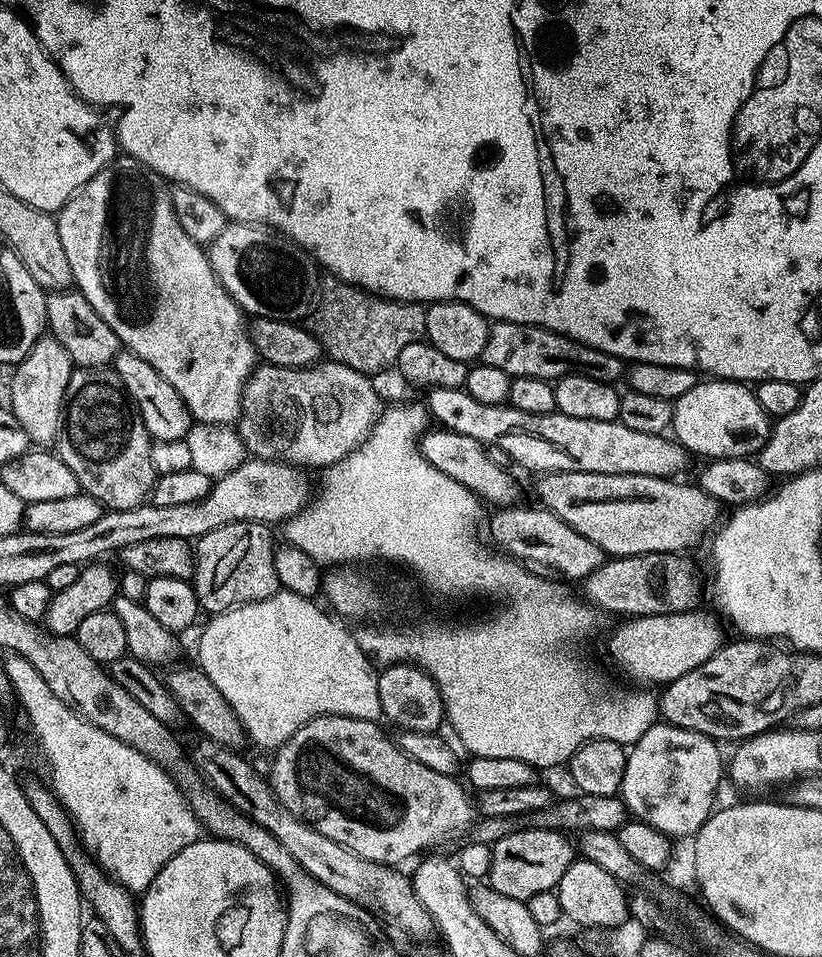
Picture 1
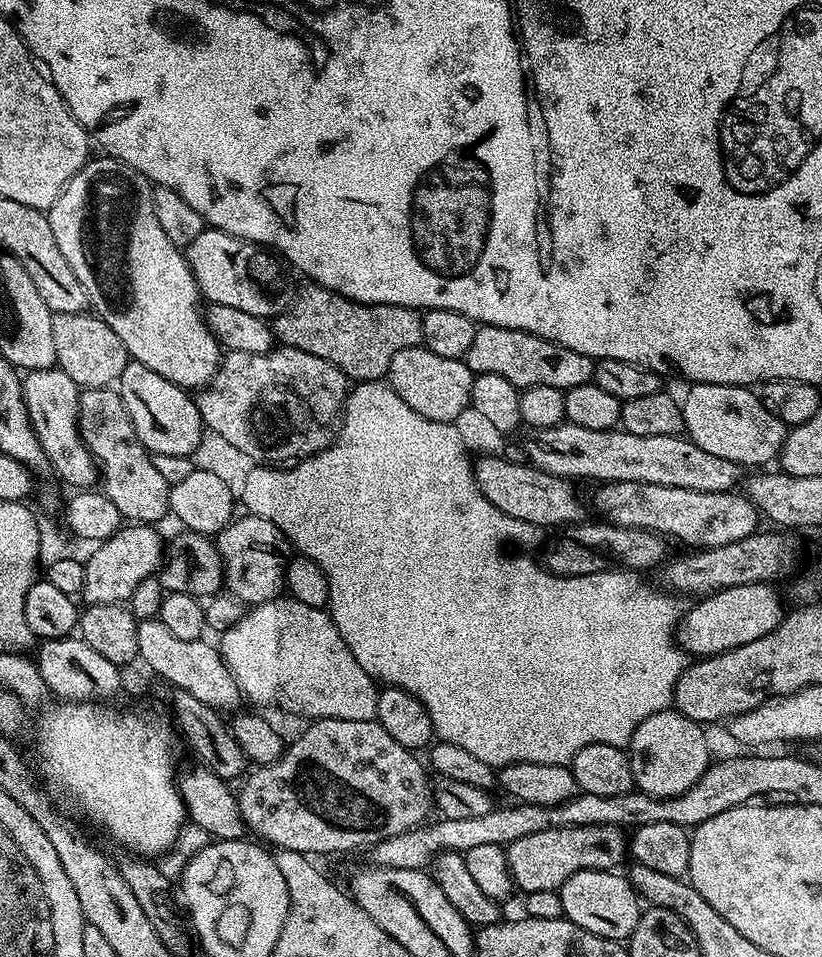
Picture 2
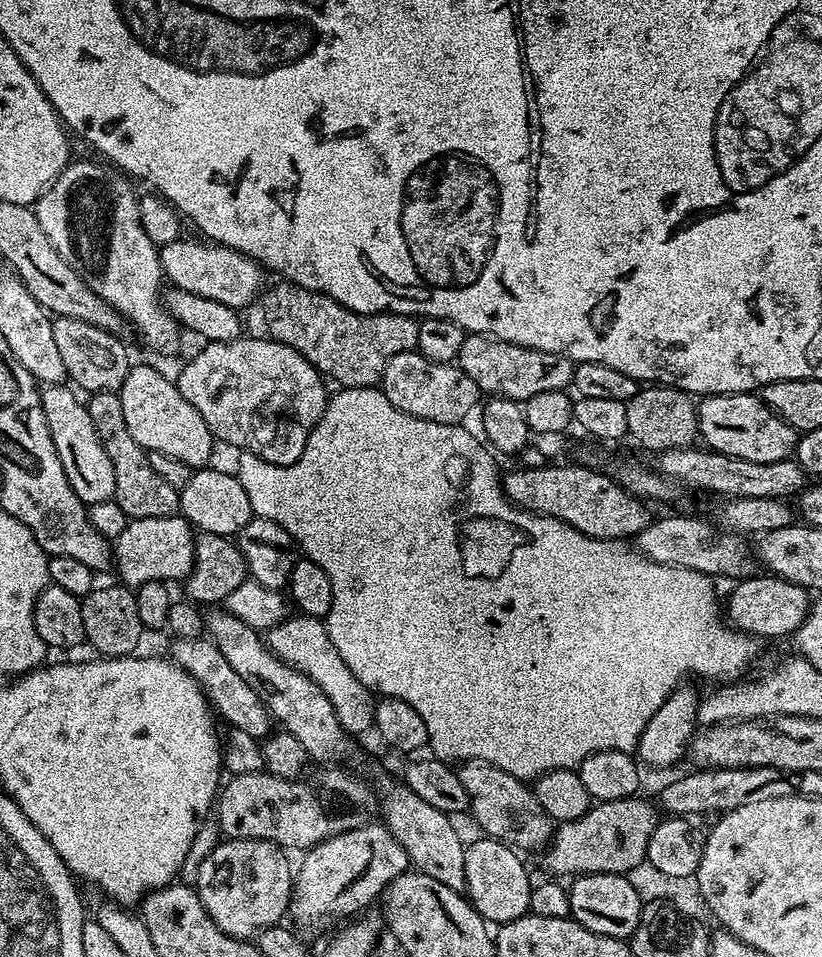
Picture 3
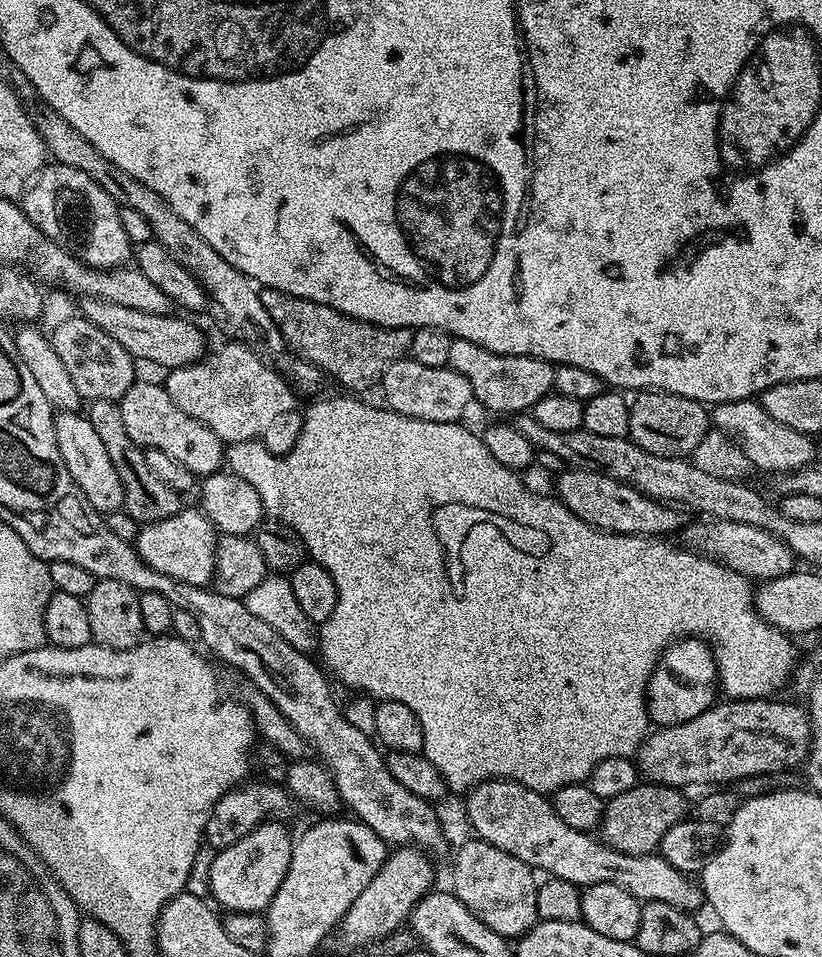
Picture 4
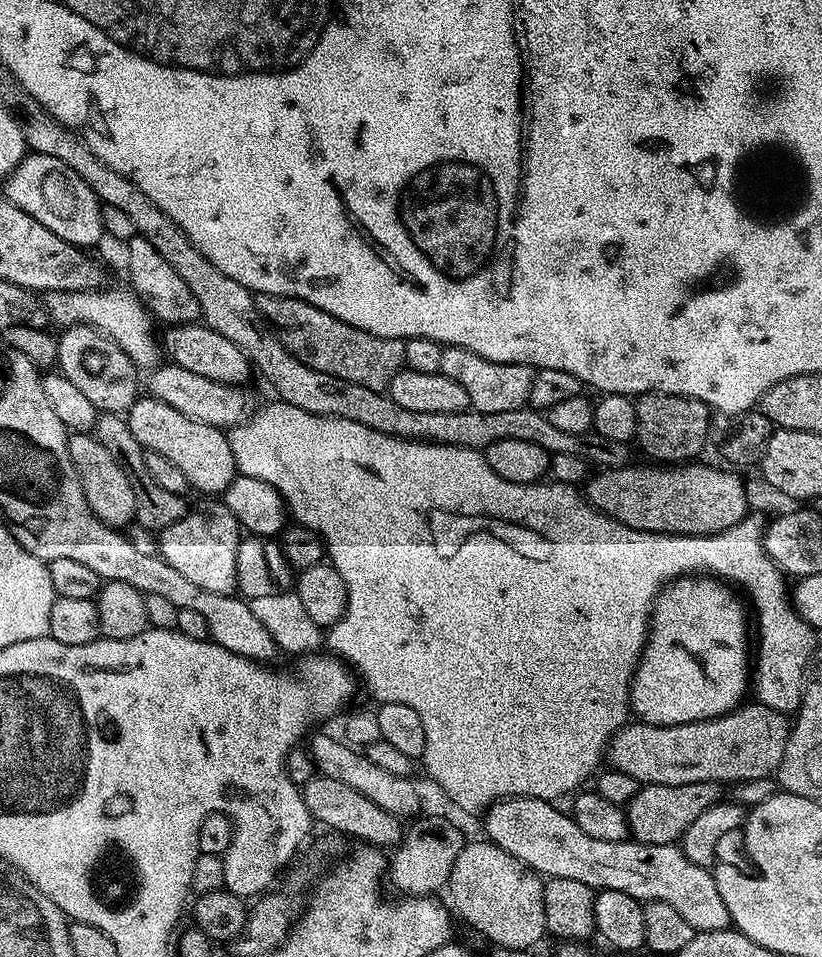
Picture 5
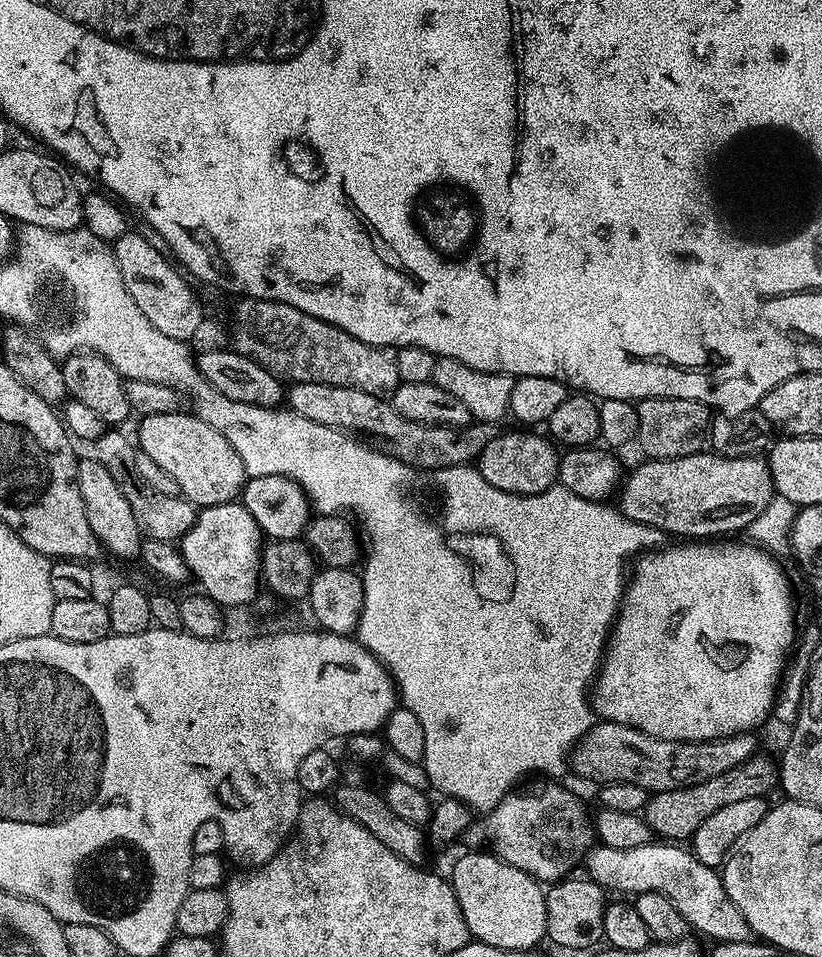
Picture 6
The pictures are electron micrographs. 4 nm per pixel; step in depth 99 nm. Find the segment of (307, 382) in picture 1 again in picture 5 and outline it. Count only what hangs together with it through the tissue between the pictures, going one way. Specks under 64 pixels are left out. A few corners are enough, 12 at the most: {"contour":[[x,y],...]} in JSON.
{"contour":[[171,362],[146,376],[147,395],[206,426],[249,415],[243,387]]}

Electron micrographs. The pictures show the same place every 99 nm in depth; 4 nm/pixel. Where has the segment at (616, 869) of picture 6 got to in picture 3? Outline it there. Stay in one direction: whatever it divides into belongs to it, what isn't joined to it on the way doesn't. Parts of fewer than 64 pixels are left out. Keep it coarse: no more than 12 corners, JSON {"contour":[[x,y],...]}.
{"contour":[[481,760],[456,773],[485,837],[543,849],[554,821],[525,781]]}

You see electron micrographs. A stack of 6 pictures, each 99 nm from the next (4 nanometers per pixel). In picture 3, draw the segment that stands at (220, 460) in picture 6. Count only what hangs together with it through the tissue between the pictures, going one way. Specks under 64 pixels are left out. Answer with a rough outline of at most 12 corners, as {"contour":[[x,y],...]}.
{"contour":[[148,364],[119,390],[130,438],[193,470],[214,443],[202,414]]}

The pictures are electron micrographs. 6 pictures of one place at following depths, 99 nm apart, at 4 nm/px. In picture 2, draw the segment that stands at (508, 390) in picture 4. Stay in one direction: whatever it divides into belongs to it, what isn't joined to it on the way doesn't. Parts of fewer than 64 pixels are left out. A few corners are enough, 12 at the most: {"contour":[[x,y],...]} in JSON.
{"contour":[[481,324],[463,361],[521,390],[592,383],[596,361]]}

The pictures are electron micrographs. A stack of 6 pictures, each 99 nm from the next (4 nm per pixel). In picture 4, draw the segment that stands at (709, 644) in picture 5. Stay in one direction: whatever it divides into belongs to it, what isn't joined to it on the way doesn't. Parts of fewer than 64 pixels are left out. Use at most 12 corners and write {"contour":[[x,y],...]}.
{"contour":[[681,638],[648,683],[648,719],[698,718],[718,700],[712,649]]}

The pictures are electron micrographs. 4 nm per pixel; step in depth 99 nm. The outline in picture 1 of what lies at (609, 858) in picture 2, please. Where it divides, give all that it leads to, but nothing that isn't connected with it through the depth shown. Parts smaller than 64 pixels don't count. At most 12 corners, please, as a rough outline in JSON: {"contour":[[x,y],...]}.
{"contour":[[555,828],[491,845],[487,883],[527,902],[553,891],[578,852]]}

